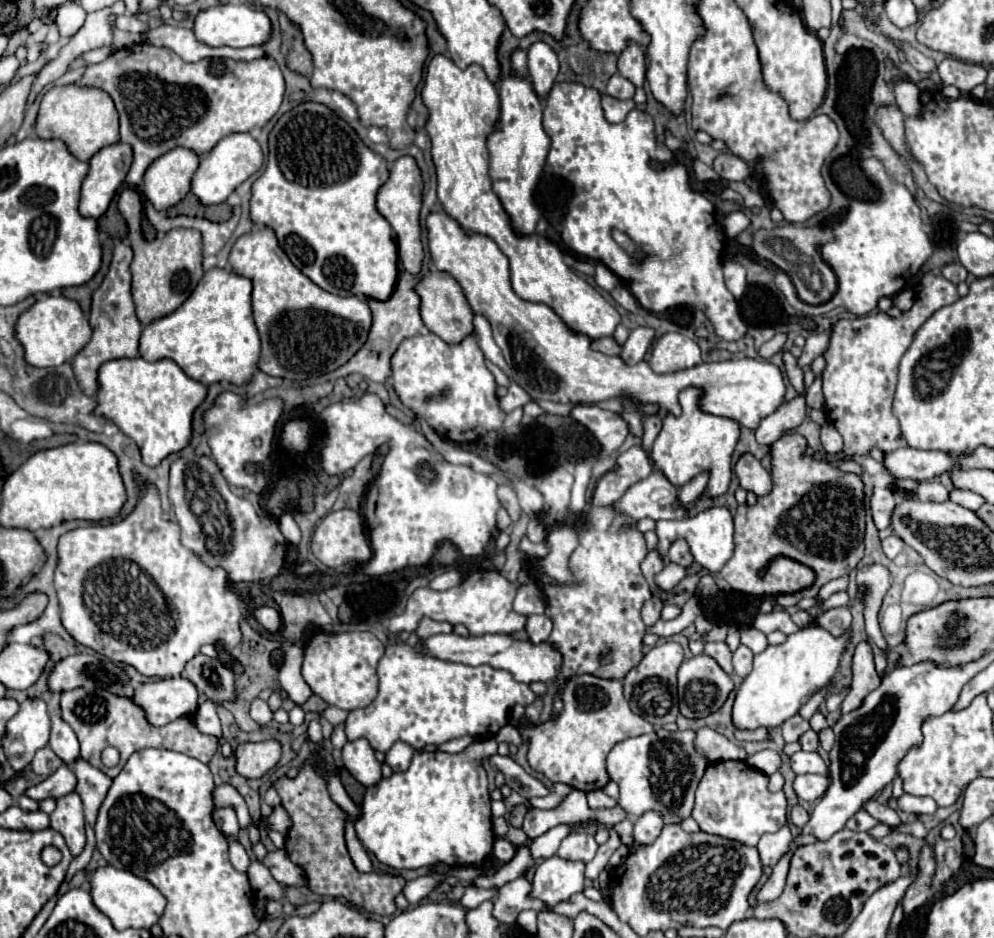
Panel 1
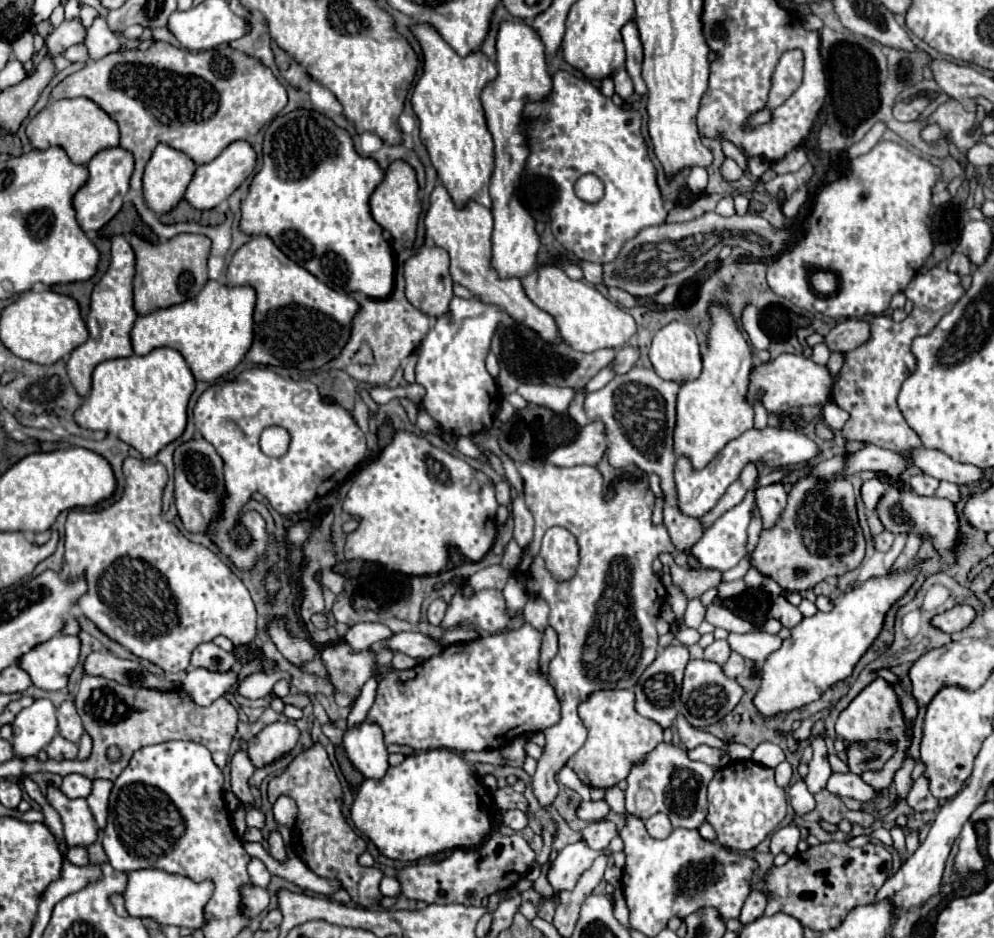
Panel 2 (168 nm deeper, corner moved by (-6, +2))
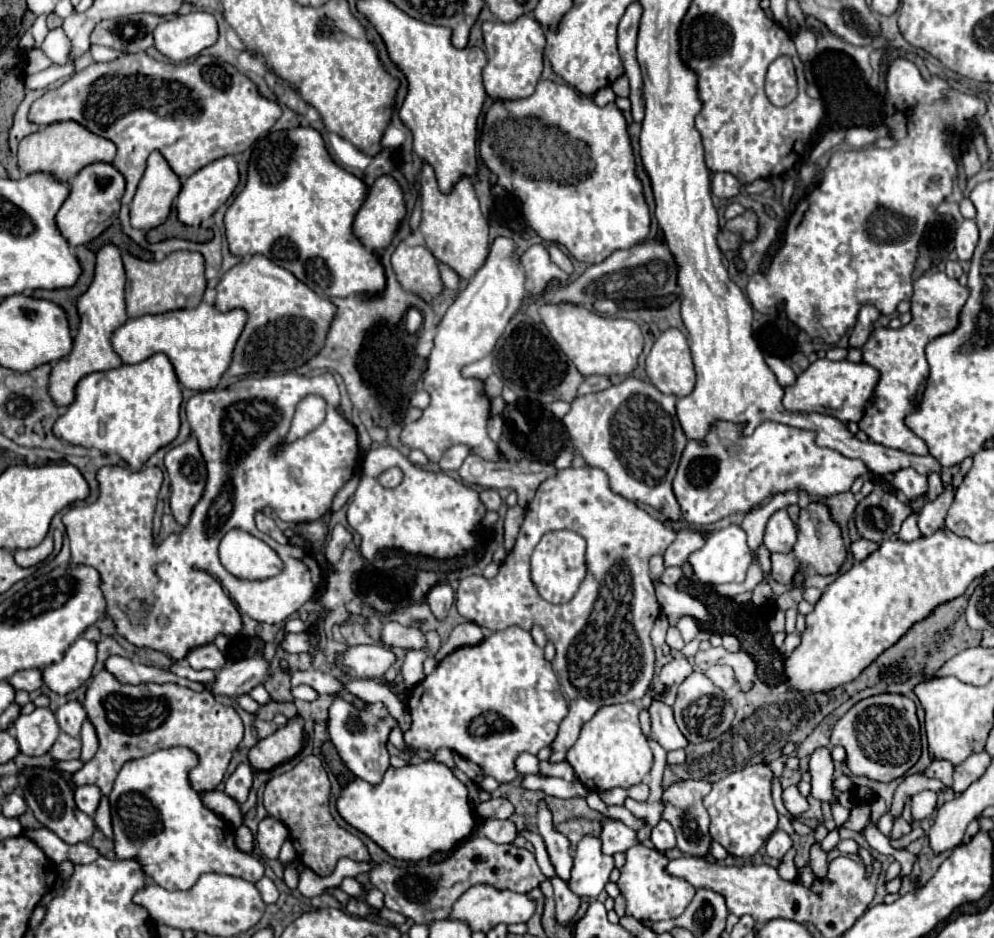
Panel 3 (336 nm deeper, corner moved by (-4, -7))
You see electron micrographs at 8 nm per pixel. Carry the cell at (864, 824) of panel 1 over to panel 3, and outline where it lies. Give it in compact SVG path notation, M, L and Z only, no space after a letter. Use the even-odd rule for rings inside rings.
M923 792L923 796L915 796L913 804L911 804L913 822L919 822L919 820L931 816L931 812L935 810L935 804L937 804L937 794L935 792Z

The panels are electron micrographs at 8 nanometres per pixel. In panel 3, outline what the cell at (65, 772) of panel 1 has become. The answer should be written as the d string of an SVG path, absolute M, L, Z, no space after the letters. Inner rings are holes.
M79 786L79 788L75 788L75 804L77 804L79 810L83 810L89 816L95 814L99 798L101 798L101 790L97 790L97 786Z

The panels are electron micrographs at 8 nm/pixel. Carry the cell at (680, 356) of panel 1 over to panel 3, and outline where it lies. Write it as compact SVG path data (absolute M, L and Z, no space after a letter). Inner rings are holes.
M677 328L665 330L653 344L645 370L663 394L675 394L677 398L691 394L695 370L685 334Z

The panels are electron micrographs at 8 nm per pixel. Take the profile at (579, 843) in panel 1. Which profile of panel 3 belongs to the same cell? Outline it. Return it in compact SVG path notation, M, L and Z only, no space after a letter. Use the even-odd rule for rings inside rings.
M607 820L599 834L601 852L603 854L617 854L629 850L637 842L637 832L625 826L621 820Z

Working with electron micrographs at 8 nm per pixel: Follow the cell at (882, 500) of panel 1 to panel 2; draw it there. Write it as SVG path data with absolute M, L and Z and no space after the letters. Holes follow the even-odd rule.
M879 479L863 481L863 485L861 485L861 497L863 497L863 503L865 503L871 511L875 511L877 501L881 499L883 491L885 491L885 487L883 487L883 483L881 483Z

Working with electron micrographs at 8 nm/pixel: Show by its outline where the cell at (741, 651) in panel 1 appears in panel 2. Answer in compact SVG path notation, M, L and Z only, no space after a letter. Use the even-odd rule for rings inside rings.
M731 653L731 657L727 659L727 663L723 665L723 673L729 677L729 679L735 679L737 675L741 675L745 669L745 659L737 653Z

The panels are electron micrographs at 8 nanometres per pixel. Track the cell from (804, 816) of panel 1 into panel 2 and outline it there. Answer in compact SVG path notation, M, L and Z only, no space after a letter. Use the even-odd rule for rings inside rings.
M805 781L793 783L793 785L789 787L789 793L787 793L787 795L789 795L789 803L791 803L791 807L795 809L797 815L805 815L805 813L809 813L809 811L815 807L815 799L813 799L813 795L809 793Z

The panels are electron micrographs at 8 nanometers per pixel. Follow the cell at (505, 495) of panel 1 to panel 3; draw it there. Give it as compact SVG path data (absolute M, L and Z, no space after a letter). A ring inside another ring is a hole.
M483 490L483 492L481 492L481 500L483 500L483 504L487 506L487 510L499 510L499 506L501 506L501 502L503 502L497 490Z

